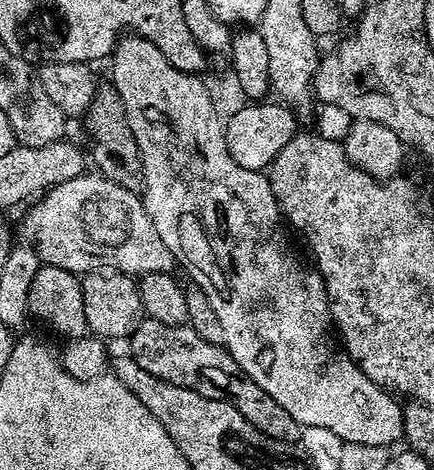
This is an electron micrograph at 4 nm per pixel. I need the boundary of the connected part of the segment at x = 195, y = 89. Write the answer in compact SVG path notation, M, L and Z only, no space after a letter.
M127 33L115 44L115 50L109 56L111 63L110 86L117 89L121 101L125 105L125 117L129 121L129 129L133 129L133 137L137 137L137 149L141 149L141 161L143 162L143 190L141 198L149 217L153 221L153 229L169 245L169 253L173 253L176 264L187 266L187 275L192 284L199 286L205 291L205 296L209 299L209 305L213 305L213 310L217 313L217 318L221 321L221 328L224 329L224 341L222 346L227 348L232 357L281 405L281 409L287 410L289 417L298 421L300 428L307 426L320 426L329 429L329 433L337 433L337 437L343 439L344 443L361 443L373 446L390 448L391 443L400 442L403 439L403 407L400 400L392 392L384 391L357 366L346 351L337 346L336 336L333 334L333 320L331 317L331 305L327 302L327 286L323 283L323 276L319 274L314 266L306 267L295 255L287 255L287 239L283 236L283 231L279 228L279 215L281 219L281 208L279 200L273 193L270 178L262 170L254 171L248 167L237 165L227 148L227 136L225 134L225 123L215 112L215 103L211 100L211 95L207 92L205 84L199 80L200 76L195 73L188 73L177 69L153 45L153 41L143 39L137 34Z

